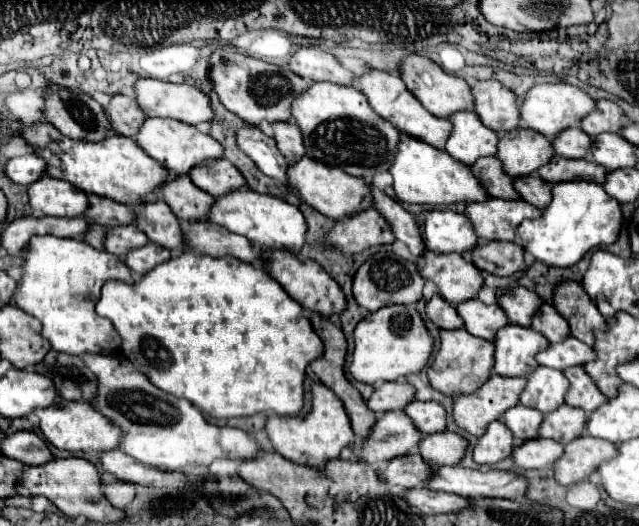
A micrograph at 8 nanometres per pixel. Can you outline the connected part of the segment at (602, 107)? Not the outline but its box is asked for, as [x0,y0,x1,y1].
[581,99,623,137]

